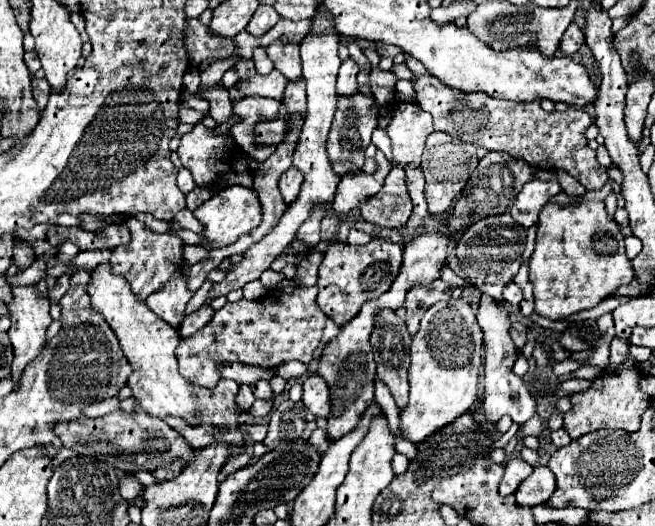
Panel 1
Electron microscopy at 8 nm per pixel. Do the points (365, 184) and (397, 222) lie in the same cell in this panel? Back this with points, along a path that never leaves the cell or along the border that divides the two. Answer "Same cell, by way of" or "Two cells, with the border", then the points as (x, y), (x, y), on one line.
Two cells, with the border (356, 211), (365, 199), (376, 195), (381, 190), (392, 167)

